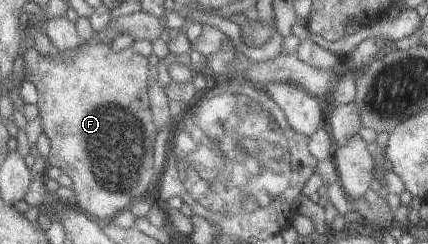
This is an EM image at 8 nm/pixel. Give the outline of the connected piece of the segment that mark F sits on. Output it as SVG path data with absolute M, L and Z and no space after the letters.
M91 37L86 42L82 42L70 50L59 51L52 48L45 55L40 55L34 47L30 47L23 53L23 56L24 78L29 80L37 90L35 105L38 107L41 132L48 137L48 141L51 144L48 157L44 160L45 163L53 167L58 167L63 175L70 178L72 182L71 189L74 191L71 204L78 205L84 213L87 213L90 217L100 219L102 223L109 222L117 214L129 209L134 201L143 199L146 196L144 191L146 191L146 187L150 185L150 179L152 179L152 149L158 143L158 139L156 137L156 129L152 125L147 103L148 79L150 78L150 66L147 57L140 56L129 48L122 49L121 51L113 51L110 49L110 43L97 41L96 37Z

